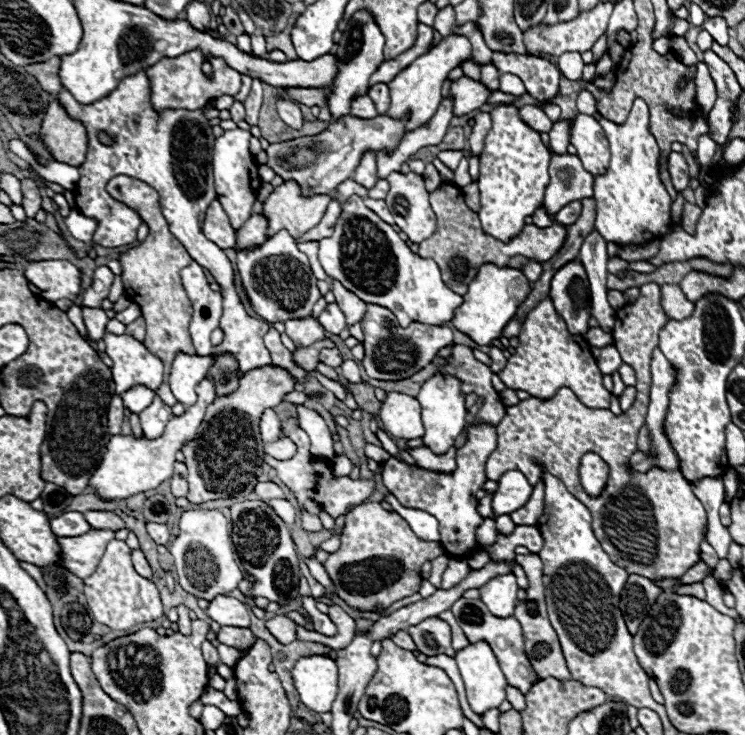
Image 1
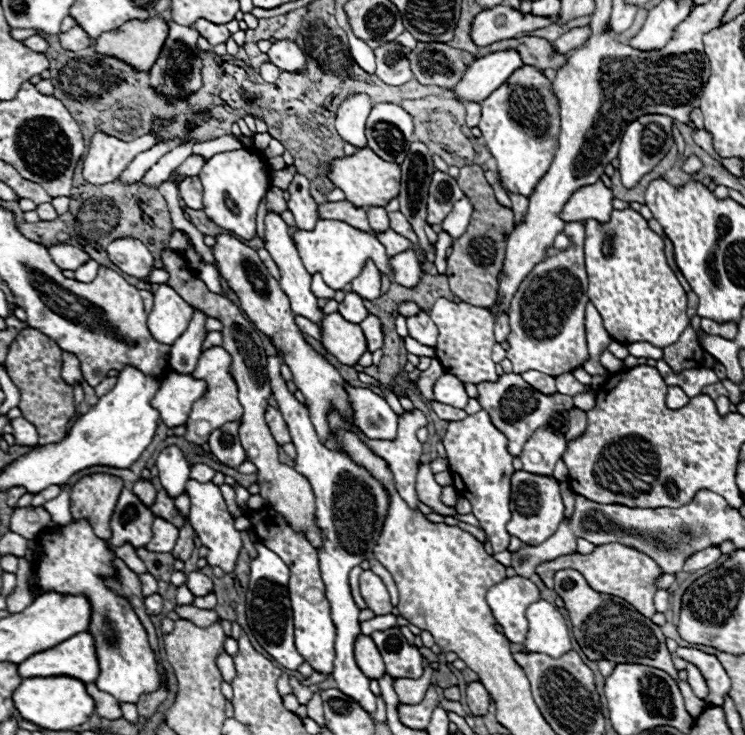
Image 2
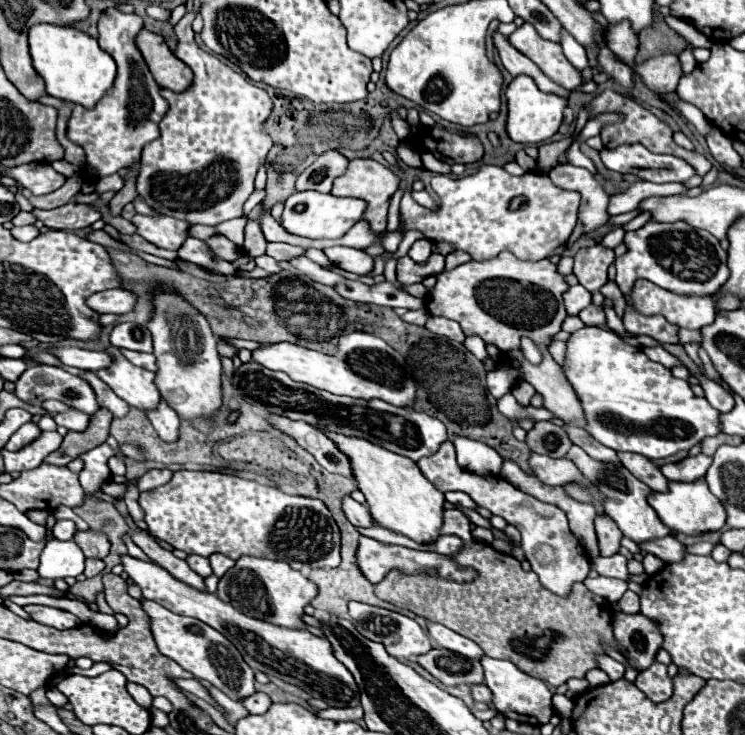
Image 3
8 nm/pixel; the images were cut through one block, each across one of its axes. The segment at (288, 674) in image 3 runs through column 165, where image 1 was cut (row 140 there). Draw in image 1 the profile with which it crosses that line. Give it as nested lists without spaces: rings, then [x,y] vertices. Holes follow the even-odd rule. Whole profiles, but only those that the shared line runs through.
[[[576,114],[570,124],[570,144],[576,148],[576,156],[580,158],[584,170],[596,174],[604,174],[610,164],[610,148],[608,140],[600,128],[600,124],[586,114]]]

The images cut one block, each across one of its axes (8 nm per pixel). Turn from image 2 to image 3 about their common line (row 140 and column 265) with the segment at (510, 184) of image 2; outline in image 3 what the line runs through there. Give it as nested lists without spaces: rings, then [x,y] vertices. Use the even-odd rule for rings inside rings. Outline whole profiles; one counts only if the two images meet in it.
[[[178,470],[168,484],[148,492],[140,492],[138,504],[144,510],[144,522],[148,524],[148,532],[154,538],[170,544],[172,548],[184,550],[186,554],[198,554],[208,558],[210,554],[220,552],[232,560],[238,560],[240,556],[248,554],[282,560],[296,570],[302,570],[304,566],[336,568],[340,564],[340,530],[324,502],[304,496],[292,496],[276,486],[258,484],[222,472]]]

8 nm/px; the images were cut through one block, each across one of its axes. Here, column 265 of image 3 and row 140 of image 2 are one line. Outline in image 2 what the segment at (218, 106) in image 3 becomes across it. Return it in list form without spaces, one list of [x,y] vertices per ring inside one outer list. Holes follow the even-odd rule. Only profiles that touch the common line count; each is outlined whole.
[[[162,118],[152,120],[150,134],[144,134],[132,142],[122,142],[118,138],[112,138],[110,134],[96,132],[90,138],[88,152],[83,160],[82,176],[90,184],[108,184],[120,176],[120,172],[128,166],[130,158],[134,158],[138,152],[144,152],[152,148],[162,136],[160,130],[164,128]]]

